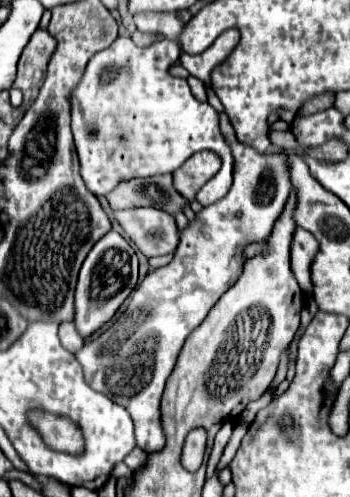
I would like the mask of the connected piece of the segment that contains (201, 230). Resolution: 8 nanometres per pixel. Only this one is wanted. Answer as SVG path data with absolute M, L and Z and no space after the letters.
M225 112L219 114L219 126L233 152L233 186L229 194L189 220L187 228L181 232L183 240L173 260L149 272L133 290L131 302L119 320L99 338L87 340L75 354L89 386L127 408L135 422L135 442L147 453L165 446L159 404L165 380L175 366L185 338L205 320L221 294L241 276L245 260L241 256L243 250L251 242L263 242L271 236L273 224L277 216L281 216L291 192L285 150L271 148L259 154L239 144Z

